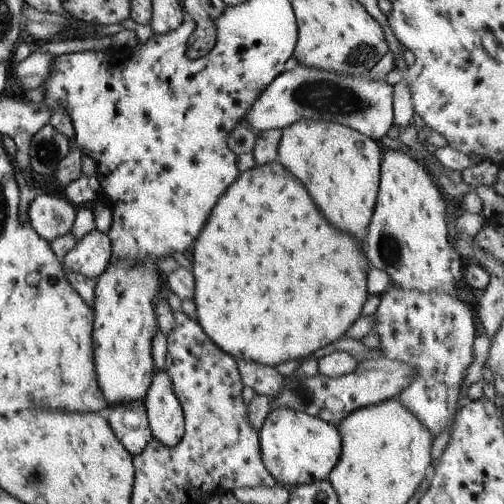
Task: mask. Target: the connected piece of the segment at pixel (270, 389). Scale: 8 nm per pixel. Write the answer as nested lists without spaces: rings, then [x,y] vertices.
[[[239,359],[236,360],[236,368],[243,387],[249,386],[253,392],[270,399],[276,397],[284,385],[284,378],[275,367]]]

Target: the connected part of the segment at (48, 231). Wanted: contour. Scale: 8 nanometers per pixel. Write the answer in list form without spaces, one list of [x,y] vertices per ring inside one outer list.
[[[39,192],[28,203],[26,214],[37,236],[50,243],[54,238],[70,232],[76,209],[61,196]]]

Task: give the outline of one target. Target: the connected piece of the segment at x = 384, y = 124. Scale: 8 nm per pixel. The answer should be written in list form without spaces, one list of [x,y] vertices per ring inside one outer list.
[[[297,63],[290,70],[284,70],[279,76],[276,76],[263,89],[263,92],[255,99],[255,102],[247,111],[244,117],[245,121],[249,122],[254,132],[269,129],[281,130],[291,123],[297,122],[299,119],[331,121],[332,123],[348,126],[372,138],[374,141],[379,142],[381,136],[384,136],[392,125],[393,76],[391,76],[391,79],[388,79],[388,75],[384,75],[381,78],[373,78],[368,72],[369,71],[365,71],[355,76],[344,75],[334,73],[333,71],[304,67]]]

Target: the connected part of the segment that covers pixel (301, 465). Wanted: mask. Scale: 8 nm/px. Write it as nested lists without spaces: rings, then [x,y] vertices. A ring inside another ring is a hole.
[[[271,407],[259,427],[258,443],[267,472],[288,488],[327,479],[341,448],[338,430],[332,424],[287,407]]]

